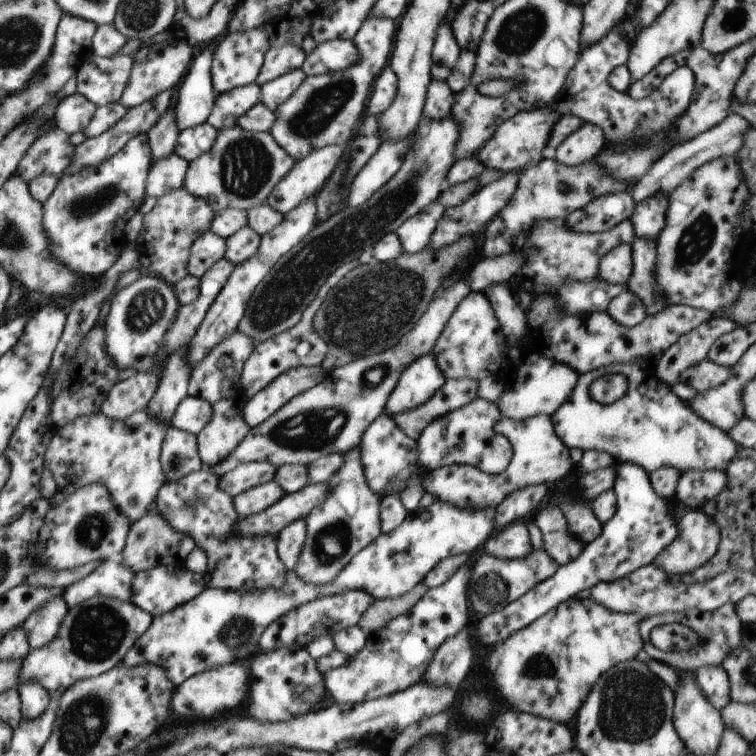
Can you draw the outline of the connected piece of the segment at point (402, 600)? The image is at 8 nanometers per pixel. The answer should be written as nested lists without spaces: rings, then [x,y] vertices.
[[[419,583],[412,590],[402,594],[399,598],[375,600],[374,604],[362,614],[358,627],[367,635],[382,630],[390,620],[405,614],[424,594],[428,592],[426,584]]]

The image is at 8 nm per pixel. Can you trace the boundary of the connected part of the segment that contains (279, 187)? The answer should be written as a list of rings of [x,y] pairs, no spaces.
[[[339,145],[324,146],[298,160],[290,172],[274,186],[266,203],[281,214],[286,214],[294,210],[302,200],[315,197],[332,176],[345,150],[346,147]]]

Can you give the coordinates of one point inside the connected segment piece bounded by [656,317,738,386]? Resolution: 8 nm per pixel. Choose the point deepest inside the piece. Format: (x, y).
(693, 347)

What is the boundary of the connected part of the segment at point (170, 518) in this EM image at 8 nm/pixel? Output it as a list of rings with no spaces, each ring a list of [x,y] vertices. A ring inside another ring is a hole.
[[[207,466],[178,480],[165,478],[156,494],[157,512],[174,530],[188,534],[196,546],[204,550],[209,562],[209,570],[203,575],[206,589],[236,590],[240,594],[252,594],[254,590],[264,588],[280,590],[288,572],[277,556],[276,535],[236,536],[234,530],[240,516],[234,508],[233,497],[218,488],[218,478]]]

